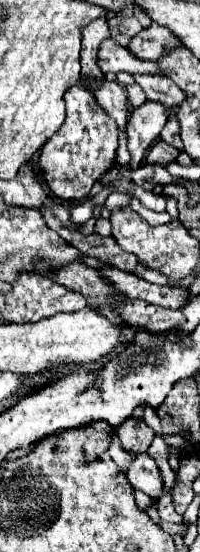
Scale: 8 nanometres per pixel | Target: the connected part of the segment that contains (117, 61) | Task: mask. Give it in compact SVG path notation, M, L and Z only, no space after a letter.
M108 38L106 42L102 42L100 52L98 52L98 66L102 68L104 74L108 72L128 72L128 74L162 74L158 62L150 62L150 60L142 60L138 56L134 56L128 48L120 46L118 42L114 42L112 38Z

